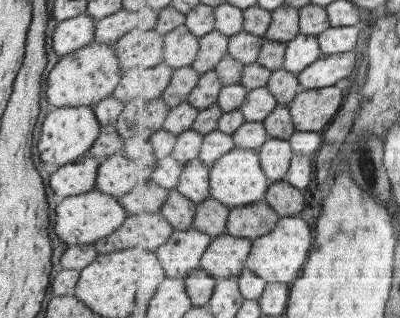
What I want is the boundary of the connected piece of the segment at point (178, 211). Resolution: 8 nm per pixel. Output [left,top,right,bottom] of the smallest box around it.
[162,188,199,230]

